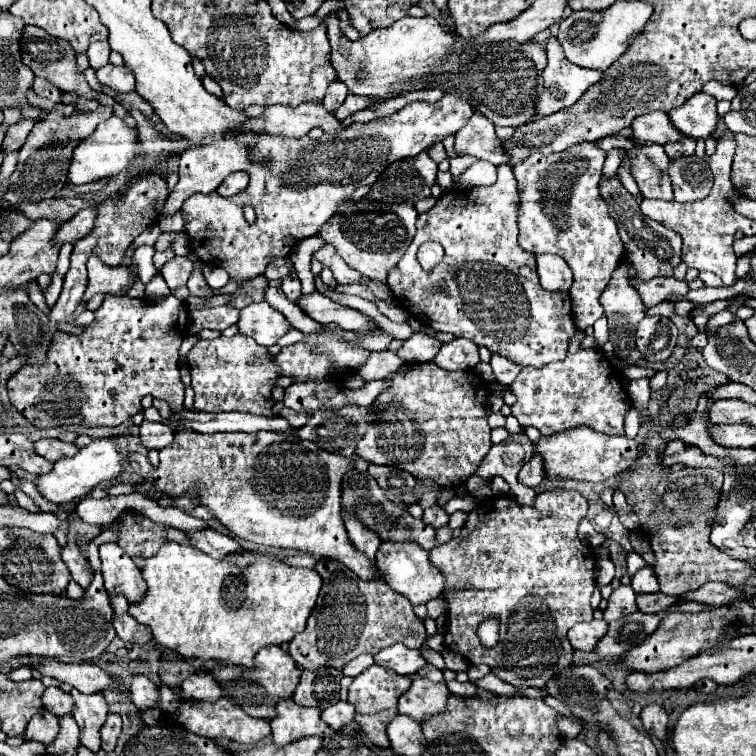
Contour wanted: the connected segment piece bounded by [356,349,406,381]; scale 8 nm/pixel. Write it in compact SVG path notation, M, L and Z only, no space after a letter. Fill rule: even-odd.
M378 351L372 353L372 357L368 359L368 365L362 365L356 373L364 379L364 381L374 381L374 379L384 379L390 373L396 373L404 367L406 363L394 353L394 351Z

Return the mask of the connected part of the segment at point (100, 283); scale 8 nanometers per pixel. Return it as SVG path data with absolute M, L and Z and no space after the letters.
M98 255L88 257L88 291L84 293L82 301L86 303L92 295L124 295L128 291L128 281L134 281L130 267L106 265Z

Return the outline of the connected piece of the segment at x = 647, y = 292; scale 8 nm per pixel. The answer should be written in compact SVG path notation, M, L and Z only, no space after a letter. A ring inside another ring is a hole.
M632 277L630 285L638 291L638 295L642 297L646 307L666 301L670 293L684 295L688 291L688 283L680 281L676 277L652 277L648 281L642 281L640 277Z

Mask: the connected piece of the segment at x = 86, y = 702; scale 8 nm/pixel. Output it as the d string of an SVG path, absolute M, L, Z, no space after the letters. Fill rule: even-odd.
M70 691L74 699L74 719L80 727L80 743L94 753L100 749L100 725L108 715L108 705L102 693L84 695L80 691Z

